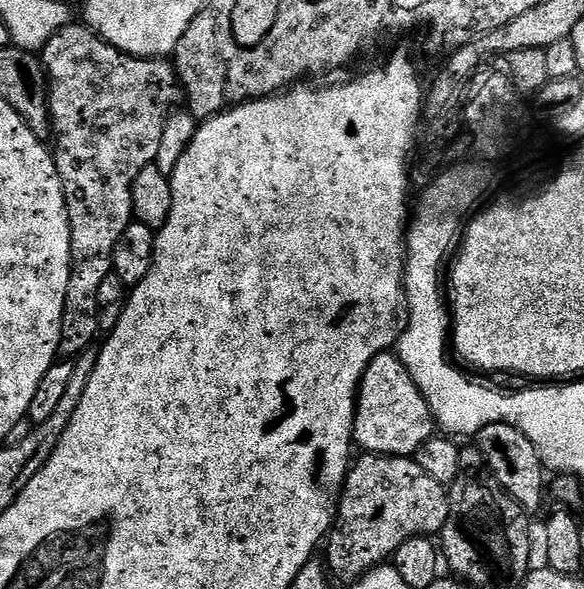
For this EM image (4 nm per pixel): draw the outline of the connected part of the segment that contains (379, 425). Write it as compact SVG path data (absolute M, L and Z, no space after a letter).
M387 351L374 356L358 384L353 444L357 448L359 445L361 452L366 455L413 458L435 433L432 411L397 352Z

